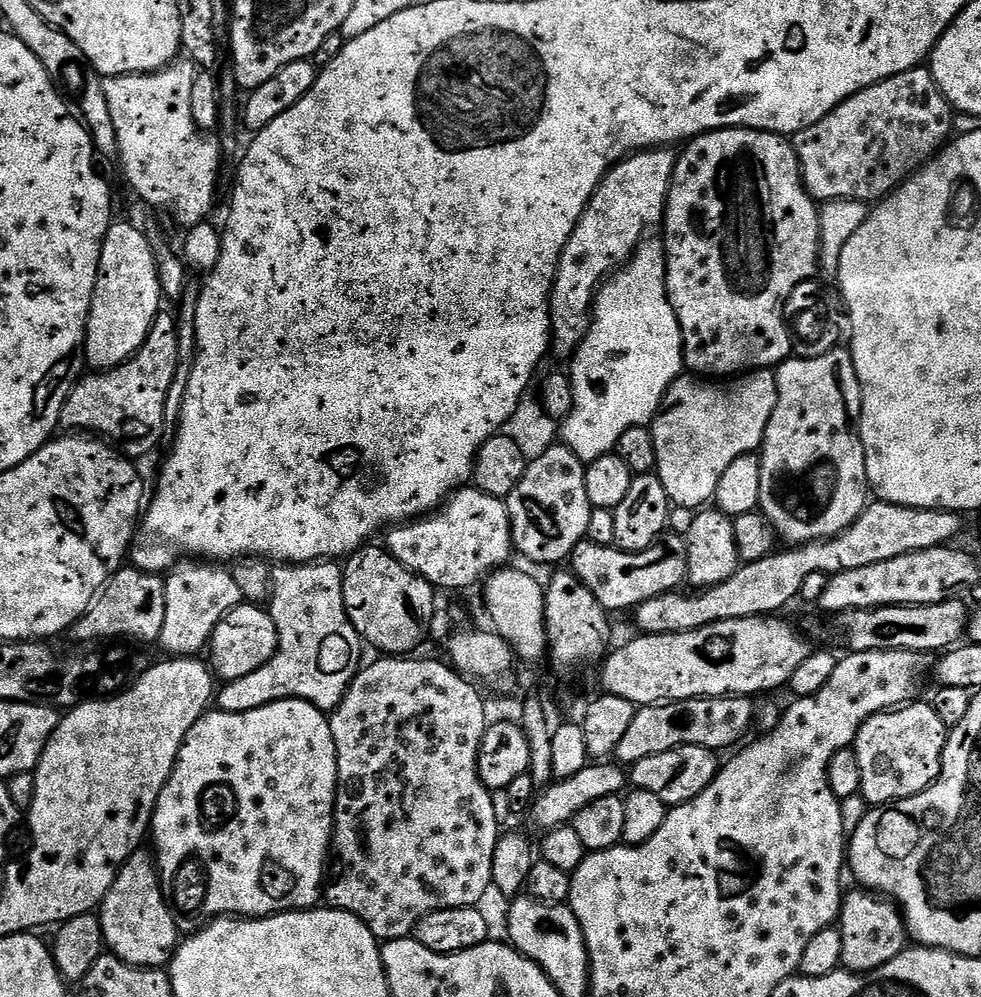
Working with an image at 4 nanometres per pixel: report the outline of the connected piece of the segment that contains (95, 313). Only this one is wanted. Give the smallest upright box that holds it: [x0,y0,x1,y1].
[83,222,162,370]

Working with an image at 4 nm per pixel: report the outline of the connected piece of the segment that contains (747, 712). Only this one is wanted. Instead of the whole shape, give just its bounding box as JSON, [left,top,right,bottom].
[615,696,754,766]

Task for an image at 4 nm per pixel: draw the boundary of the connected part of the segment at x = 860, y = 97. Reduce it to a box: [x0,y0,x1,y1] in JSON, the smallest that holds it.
[791,67,954,202]

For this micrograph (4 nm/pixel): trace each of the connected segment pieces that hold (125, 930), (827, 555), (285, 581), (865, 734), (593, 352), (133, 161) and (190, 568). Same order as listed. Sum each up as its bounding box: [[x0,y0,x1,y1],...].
[[98,850,178,969],[634,502,965,636],[218,562,362,712],[855,702,950,806],[560,238,685,462],[102,58,222,230],[159,558,242,658]]

